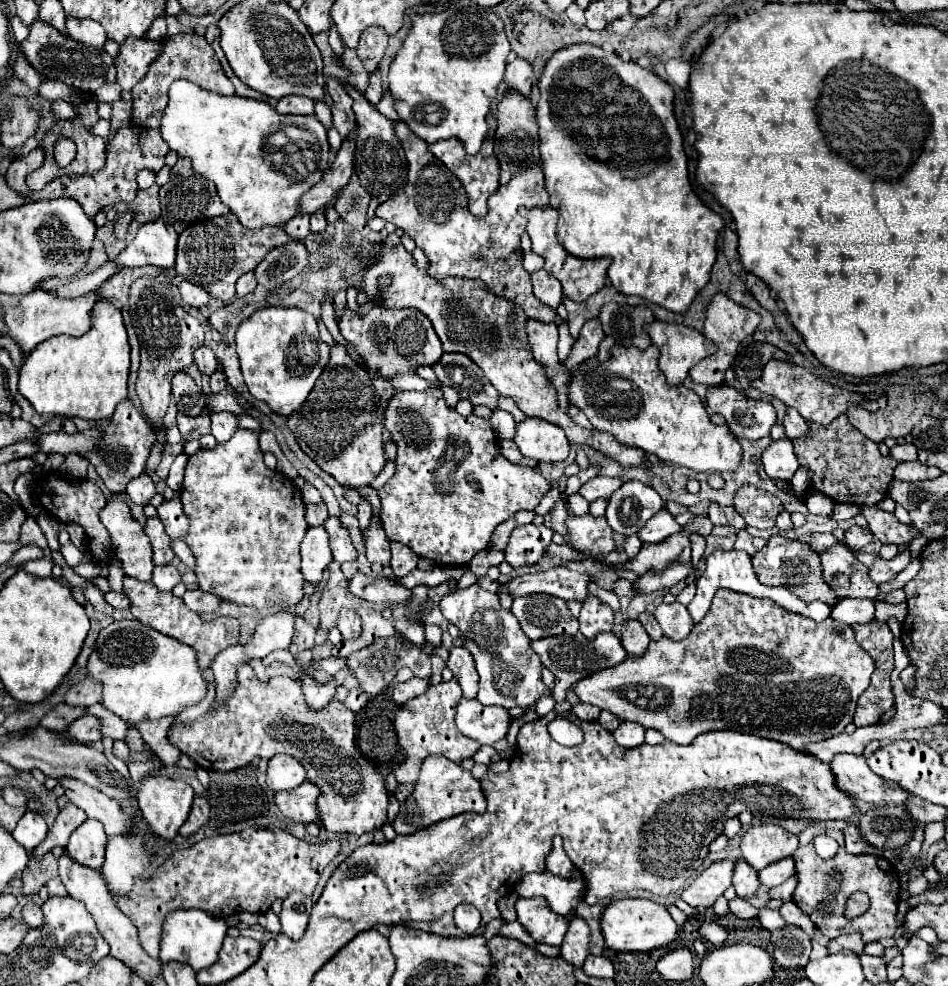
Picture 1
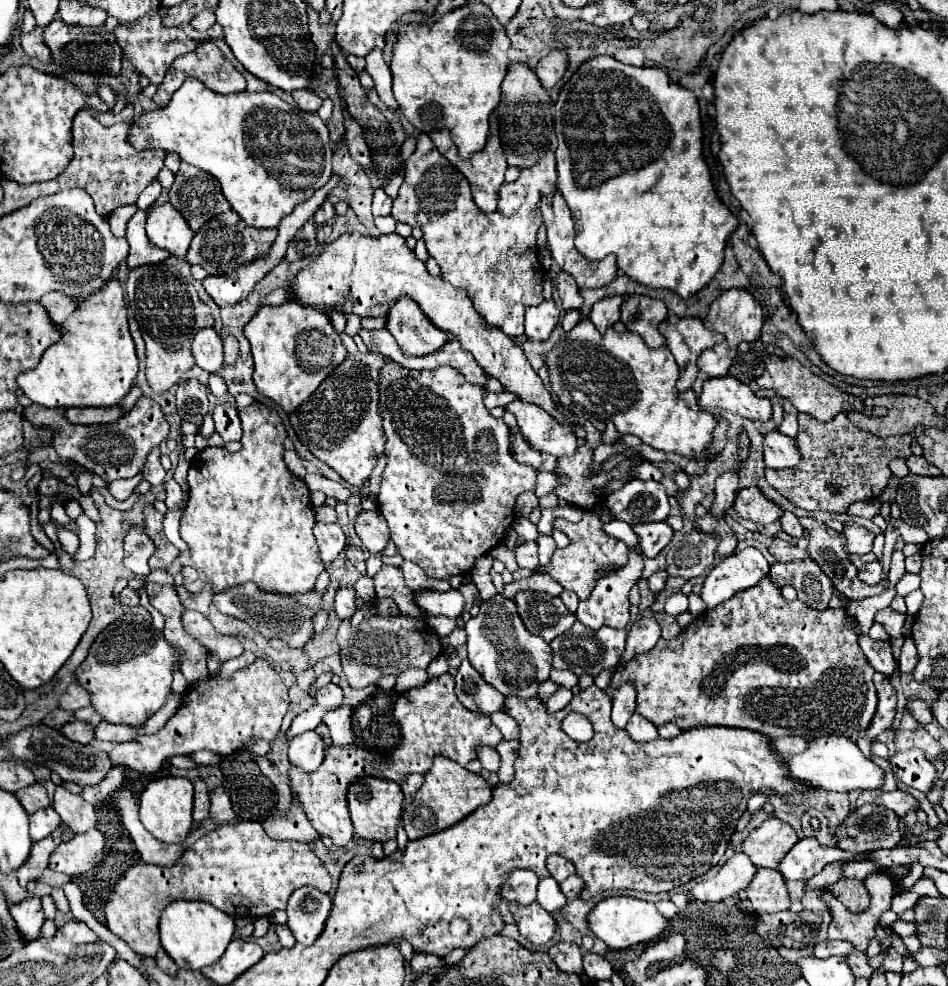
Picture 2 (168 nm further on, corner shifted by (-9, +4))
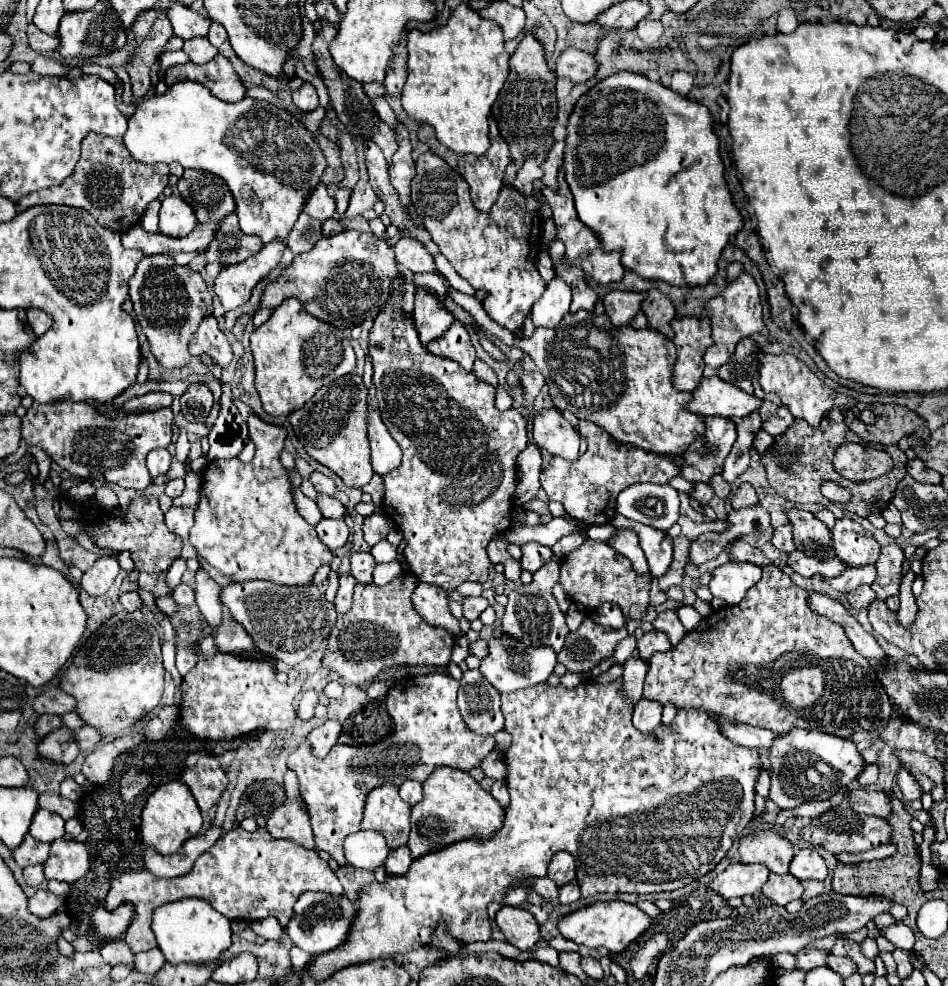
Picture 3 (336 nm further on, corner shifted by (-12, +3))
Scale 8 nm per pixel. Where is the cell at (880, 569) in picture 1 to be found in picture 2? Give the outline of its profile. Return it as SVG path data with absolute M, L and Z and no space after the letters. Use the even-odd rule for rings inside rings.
M872 561L872 563L868 563L864 569L860 569L860 573L858 573L858 577L864 581L864 583L868 583L868 585L876 585L880 579L882 579L882 575L884 575L884 569L882 569L882 563L880 561Z

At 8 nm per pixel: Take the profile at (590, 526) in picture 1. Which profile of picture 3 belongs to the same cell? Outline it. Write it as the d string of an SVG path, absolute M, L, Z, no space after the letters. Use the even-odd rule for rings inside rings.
M589 538L577 550L573 550L561 560L559 584L563 586L563 590L569 594L573 602L583 604L587 610L595 610L603 602L611 602L619 606L625 614L625 622L641 620L649 606L651 576L635 574L635 570L631 568L631 562L625 556L617 554L605 542L595 542Z

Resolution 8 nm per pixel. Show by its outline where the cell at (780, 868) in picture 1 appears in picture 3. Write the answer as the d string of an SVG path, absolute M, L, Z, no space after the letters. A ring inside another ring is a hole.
M815 848L799 850L797 856L791 862L791 870L789 872L797 880L825 880L827 878L825 860Z

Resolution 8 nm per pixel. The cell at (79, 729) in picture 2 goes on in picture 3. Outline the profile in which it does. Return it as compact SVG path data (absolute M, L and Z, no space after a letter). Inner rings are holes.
M59 728L45 738L39 740L37 744L37 756L55 764L69 764L77 758L79 748L71 738L69 728Z

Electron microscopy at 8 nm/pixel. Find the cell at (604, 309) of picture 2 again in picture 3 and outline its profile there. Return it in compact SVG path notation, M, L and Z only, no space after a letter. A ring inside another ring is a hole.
M611 290L603 296L605 314L611 318L615 326L623 326L635 318L635 314L641 310L641 302L647 298L645 292L623 292L623 290Z

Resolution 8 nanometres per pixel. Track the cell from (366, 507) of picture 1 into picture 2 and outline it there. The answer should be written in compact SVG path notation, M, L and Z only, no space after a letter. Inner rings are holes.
M384 457L382 459L378 459L378 465L376 465L376 469L372 471L372 475L370 475L370 493L372 495L378 495L378 491L380 491L380 477L382 477L382 469L384 469L386 465L384 465Z

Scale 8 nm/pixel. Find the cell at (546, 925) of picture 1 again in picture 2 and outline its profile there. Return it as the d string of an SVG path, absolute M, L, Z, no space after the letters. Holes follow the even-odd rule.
M538 901L530 905L520 905L520 903L510 903L510 911L516 919L516 925L520 933L534 945L546 945L554 933L556 933L556 919L540 907Z

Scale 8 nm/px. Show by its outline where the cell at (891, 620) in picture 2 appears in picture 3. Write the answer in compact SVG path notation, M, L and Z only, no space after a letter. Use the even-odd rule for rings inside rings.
M897 544L881 548L881 556L875 562L877 580L871 584L879 600L899 594L899 582L903 574L903 550Z

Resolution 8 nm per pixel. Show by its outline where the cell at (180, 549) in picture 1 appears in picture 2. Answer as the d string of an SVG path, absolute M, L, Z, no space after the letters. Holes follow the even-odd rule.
M168 511L168 513L166 513L166 519L164 519L164 533L166 533L166 537L168 537L180 551L188 551L190 547L182 541L182 537L180 537L180 533L178 533L180 517L182 517L182 513Z

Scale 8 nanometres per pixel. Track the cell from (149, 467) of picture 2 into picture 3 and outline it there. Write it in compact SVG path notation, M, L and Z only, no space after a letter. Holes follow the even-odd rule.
M157 448L157 450L151 450L149 456L147 456L147 468L151 472L151 476L161 476L161 474L167 474L171 466L171 454L167 448Z

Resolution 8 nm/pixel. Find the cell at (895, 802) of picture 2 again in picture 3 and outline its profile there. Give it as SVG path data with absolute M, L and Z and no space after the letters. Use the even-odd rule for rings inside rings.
M865 788L851 790L849 804L855 812L867 814L867 816L887 818L891 814L891 802L885 792L875 792L875 790L865 790Z

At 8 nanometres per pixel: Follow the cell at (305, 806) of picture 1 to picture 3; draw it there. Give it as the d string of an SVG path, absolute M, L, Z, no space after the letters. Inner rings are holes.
M447 674L403 678L387 692L387 712L394 730L385 740L363 746L335 744L327 758L313 756L307 740L291 752L289 768L299 778L299 792L309 810L317 850L325 850L343 866L343 840L347 834L361 830L365 798L373 788L383 784L401 786L405 780L425 782L439 766L469 772L495 748L495 738L477 736L463 724L457 710L457 686L459 682Z

